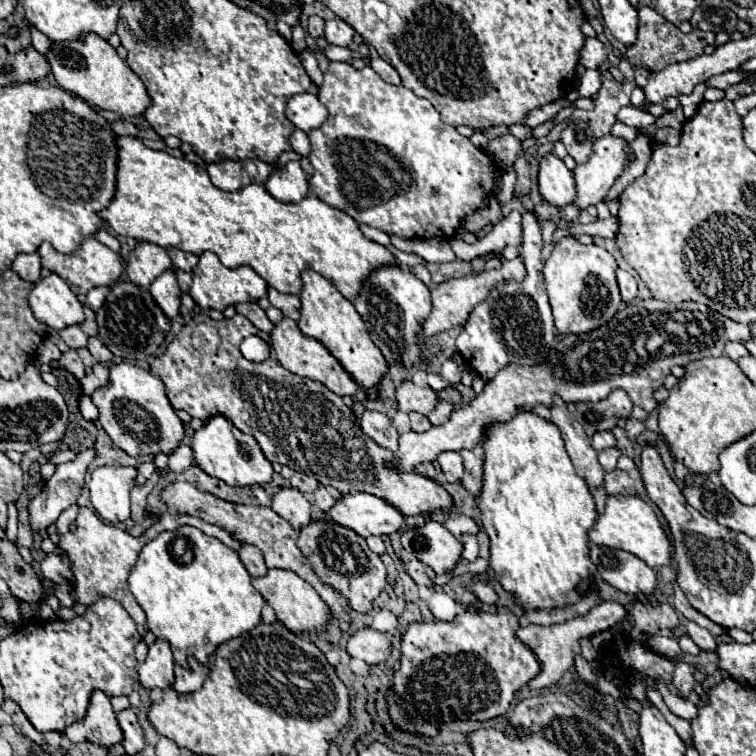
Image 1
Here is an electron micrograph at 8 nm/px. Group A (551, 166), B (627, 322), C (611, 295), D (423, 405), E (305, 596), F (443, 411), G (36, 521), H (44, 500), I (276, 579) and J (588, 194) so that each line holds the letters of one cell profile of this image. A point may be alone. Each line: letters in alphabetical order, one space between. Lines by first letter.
A
B
C
D
E I
F
G H
J

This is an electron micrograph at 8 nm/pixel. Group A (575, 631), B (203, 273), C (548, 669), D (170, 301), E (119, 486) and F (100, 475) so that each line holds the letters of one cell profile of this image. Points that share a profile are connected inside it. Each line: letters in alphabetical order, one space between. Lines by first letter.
A C
B
D
E F

